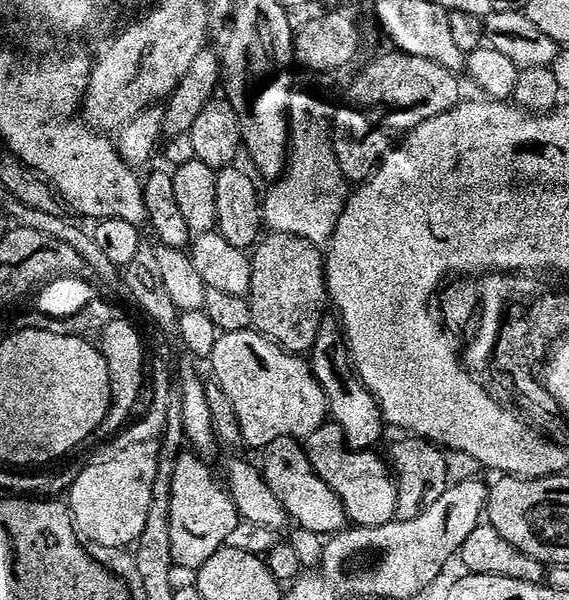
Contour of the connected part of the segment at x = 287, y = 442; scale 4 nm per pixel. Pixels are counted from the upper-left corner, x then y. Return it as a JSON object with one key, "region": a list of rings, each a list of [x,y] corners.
{"region":[[[280,436],[279,439],[267,445],[262,456],[262,476],[271,487],[273,494],[282,502],[288,517],[294,522],[296,520],[295,524],[300,529],[320,534],[344,531],[345,525],[348,523],[345,510],[341,506],[337,494],[333,494],[331,487],[313,470],[307,457],[307,449],[298,439]]]}

